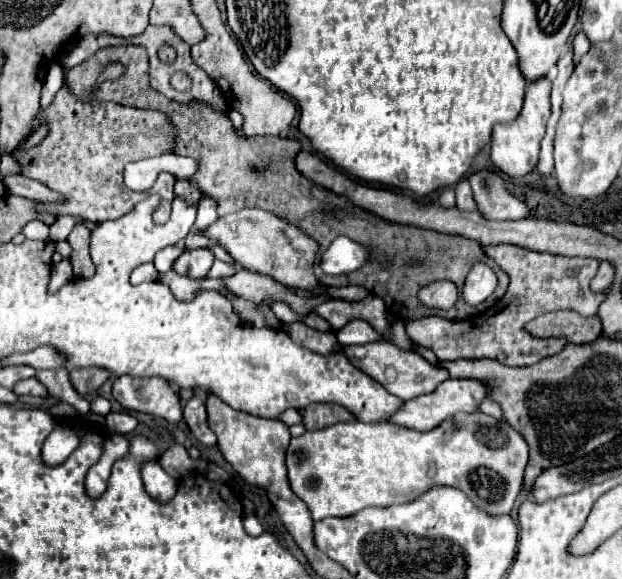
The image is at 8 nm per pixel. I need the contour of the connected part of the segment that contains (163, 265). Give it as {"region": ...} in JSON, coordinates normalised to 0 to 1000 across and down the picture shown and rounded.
{"region":[[[272,425],[272,428],[262,428],[259,435],[252,435],[246,456],[249,463],[262,473],[262,470],[272,470],[275,466],[275,456],[281,453],[281,446],[291,439],[291,432],[285,425]]]}

